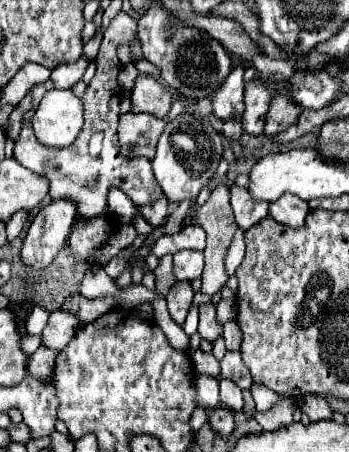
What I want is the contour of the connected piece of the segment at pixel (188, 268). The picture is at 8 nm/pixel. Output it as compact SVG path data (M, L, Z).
M179 251L173 255L173 273L179 281L195 281L203 271L203 251Z

